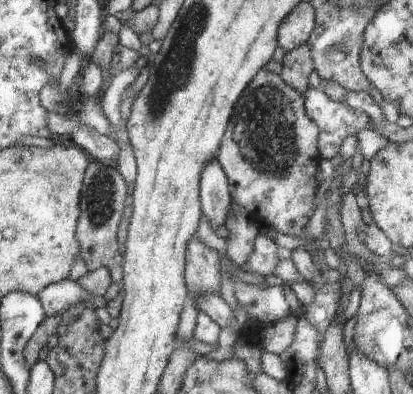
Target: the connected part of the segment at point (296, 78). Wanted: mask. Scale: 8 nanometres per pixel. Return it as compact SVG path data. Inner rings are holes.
M308 43L285 53L280 76L300 94L308 88L308 76L315 70Z

